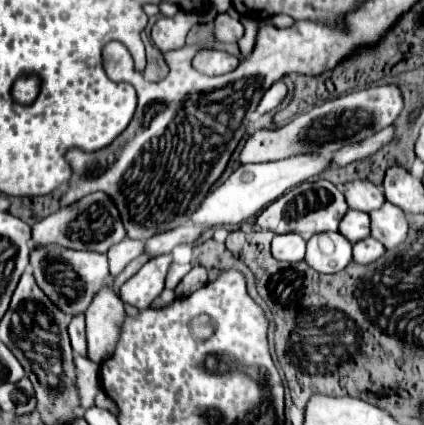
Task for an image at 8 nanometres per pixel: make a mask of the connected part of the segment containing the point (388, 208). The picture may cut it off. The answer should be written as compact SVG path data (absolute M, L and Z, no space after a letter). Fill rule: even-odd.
M385 202L379 210L369 212L371 216L371 236L377 238L385 248L397 246L405 240L407 218L405 212L391 202Z

